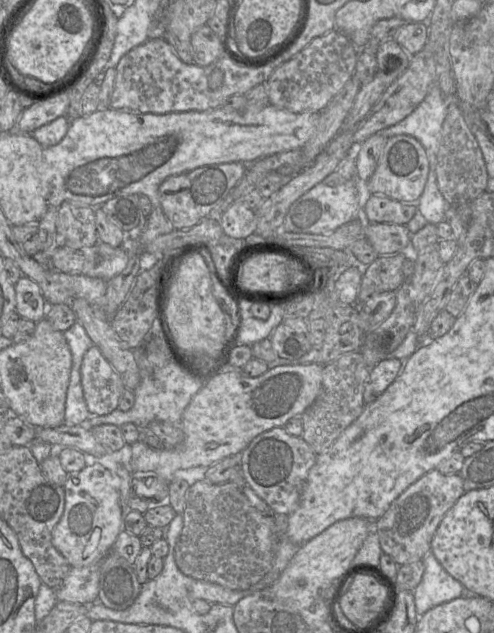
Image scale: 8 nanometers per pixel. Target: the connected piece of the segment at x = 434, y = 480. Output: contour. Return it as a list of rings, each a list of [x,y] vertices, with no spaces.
[[[437,469],[425,473],[405,489],[380,518],[373,521],[383,553],[390,555],[398,565],[422,560],[431,551],[431,540],[442,518],[465,492],[459,474],[445,475]]]

